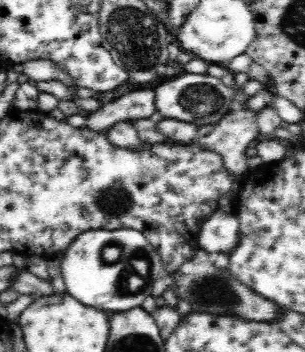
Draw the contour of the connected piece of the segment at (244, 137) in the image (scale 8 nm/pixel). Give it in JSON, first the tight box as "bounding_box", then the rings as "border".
{"bounding_box":[195,109,261,177],"border":[[[241,109],[221,117],[215,129],[209,135],[199,137],[195,145],[203,151],[213,151],[221,155],[223,167],[233,177],[243,177],[251,171],[251,167],[247,165],[245,151],[249,143],[253,143],[259,135],[261,133],[257,127],[257,113]]]}

